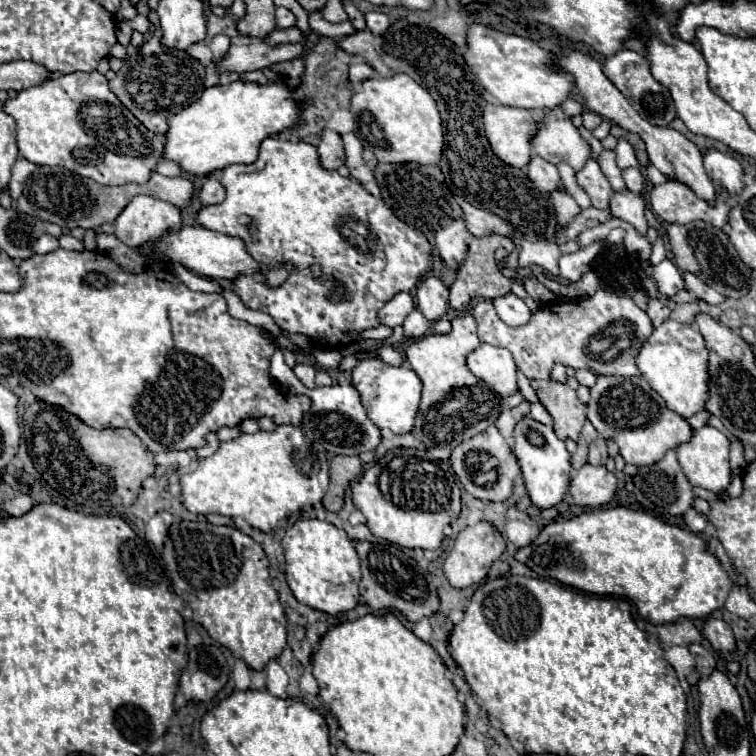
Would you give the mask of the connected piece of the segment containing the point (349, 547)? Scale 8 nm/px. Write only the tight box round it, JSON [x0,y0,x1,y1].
[283,519,359,615]

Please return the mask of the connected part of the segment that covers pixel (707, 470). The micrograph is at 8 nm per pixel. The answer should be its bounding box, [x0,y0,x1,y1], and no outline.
[677,427,731,493]

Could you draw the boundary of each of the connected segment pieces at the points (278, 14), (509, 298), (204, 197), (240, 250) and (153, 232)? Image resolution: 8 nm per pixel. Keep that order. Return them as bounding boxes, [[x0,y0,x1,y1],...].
[[275,7,295,29],[493,293,531,327],[199,177,225,205],[157,227,293,287],[113,195,181,249]]

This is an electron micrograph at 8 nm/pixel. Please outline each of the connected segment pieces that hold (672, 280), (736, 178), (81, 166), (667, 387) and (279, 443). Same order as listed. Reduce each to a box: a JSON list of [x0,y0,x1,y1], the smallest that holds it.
[[653,259,685,295],[703,149,743,197],[5,71,163,185],[637,319,707,417],[181,425,329,533]]

